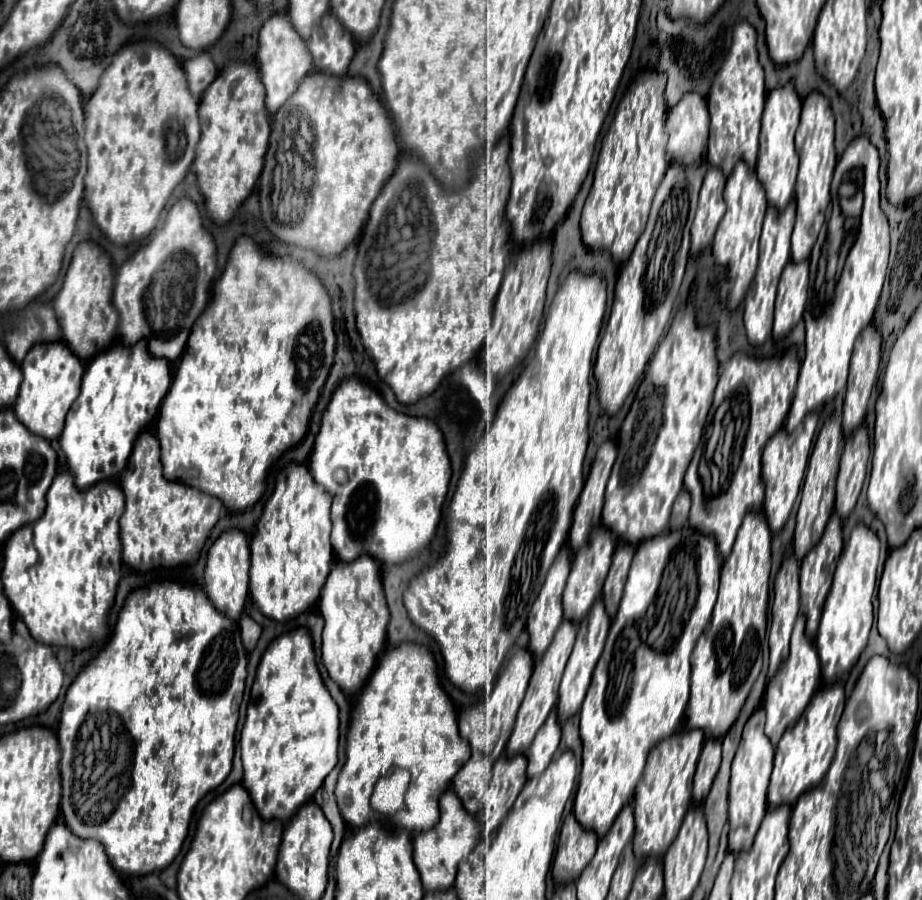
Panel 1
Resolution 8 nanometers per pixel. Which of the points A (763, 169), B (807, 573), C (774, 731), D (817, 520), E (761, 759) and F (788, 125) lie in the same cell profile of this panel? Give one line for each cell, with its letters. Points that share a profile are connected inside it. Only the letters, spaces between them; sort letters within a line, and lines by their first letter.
A F
B
C
D
E

